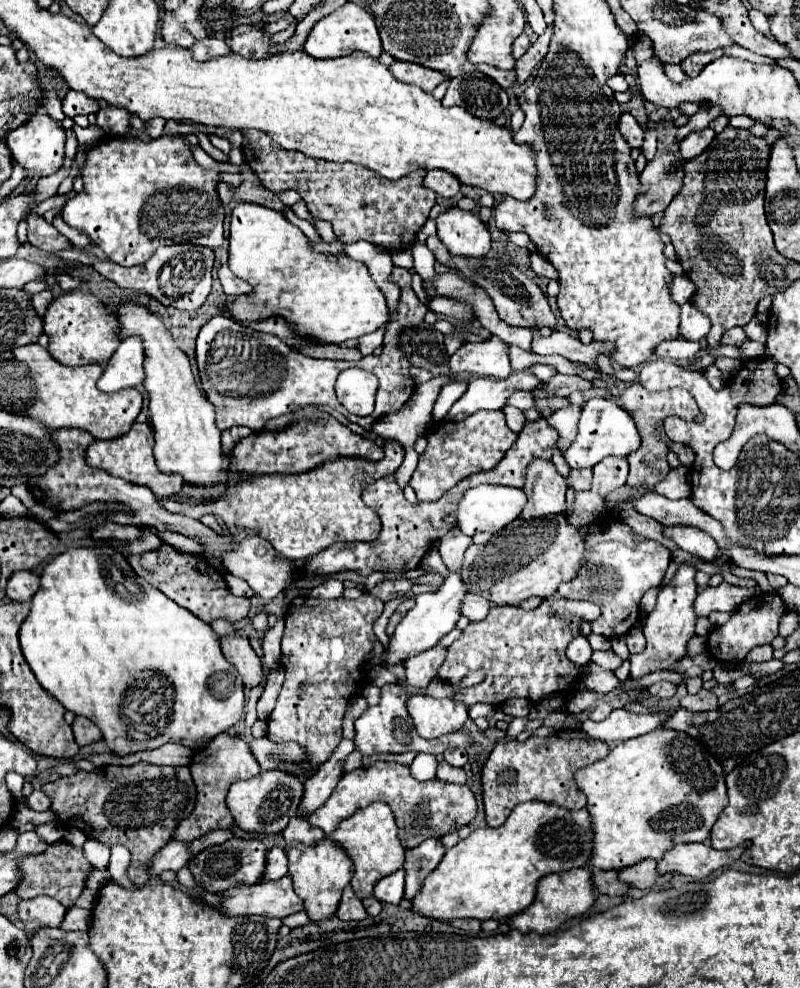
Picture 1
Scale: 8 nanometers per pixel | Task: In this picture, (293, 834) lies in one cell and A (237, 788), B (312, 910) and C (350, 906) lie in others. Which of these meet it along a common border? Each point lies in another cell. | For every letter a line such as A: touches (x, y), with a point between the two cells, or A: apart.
A: touches (288, 823)
B: touches (307, 844)
C: apart

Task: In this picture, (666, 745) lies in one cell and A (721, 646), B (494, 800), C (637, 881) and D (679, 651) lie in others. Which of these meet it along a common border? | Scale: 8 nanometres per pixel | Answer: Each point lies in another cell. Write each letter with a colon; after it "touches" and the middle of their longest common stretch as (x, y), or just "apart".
A: apart
B: touches (582, 768)
C: touches (639, 862)
D: apart

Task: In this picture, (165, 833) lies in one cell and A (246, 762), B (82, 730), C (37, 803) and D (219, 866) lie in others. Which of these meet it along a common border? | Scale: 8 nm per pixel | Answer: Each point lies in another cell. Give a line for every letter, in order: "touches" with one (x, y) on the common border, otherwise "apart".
A: touches (195, 801)
B: apart
C: touches (48, 798)
D: apart

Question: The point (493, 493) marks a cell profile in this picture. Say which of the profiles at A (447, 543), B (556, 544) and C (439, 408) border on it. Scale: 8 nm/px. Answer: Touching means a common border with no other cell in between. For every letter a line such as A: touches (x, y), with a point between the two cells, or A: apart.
A: touches (463, 532)
B: touches (506, 525)
C: apart

